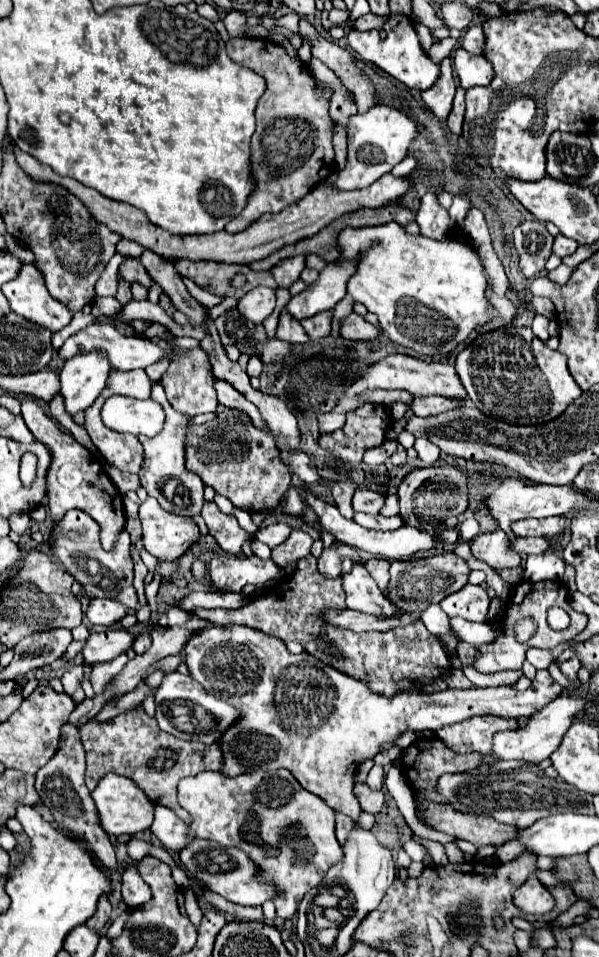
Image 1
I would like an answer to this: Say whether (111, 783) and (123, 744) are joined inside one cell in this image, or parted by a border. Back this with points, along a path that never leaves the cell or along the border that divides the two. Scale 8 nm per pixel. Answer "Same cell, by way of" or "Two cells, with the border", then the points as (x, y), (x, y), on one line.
Two cells, with the border (91, 791), (96, 789), (96, 786), (98, 786), (100, 780), (106, 774), (120, 773), (121, 775), (128, 776), (128, 778), (132, 778), (155, 805)

